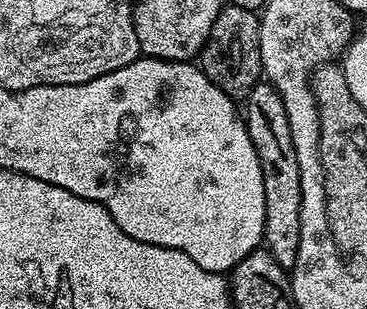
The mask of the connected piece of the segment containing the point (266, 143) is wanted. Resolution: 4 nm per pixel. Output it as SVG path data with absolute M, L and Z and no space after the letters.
M259 81L246 96L244 118L264 173L264 247L281 267L290 269L300 249L300 164L296 161L296 145L292 145L292 129L288 129L284 101L280 101L280 93L268 81Z

